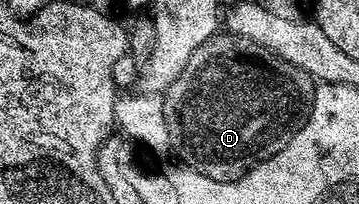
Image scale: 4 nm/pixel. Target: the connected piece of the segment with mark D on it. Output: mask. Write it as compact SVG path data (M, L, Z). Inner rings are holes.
M229 33L213 35L211 39L204 41L204 45L200 45L200 49L196 49L196 53L192 53L192 57L188 57L188 65L184 65L184 73L180 73L180 77L176 77L176 81L172 81L172 85L164 92L165 116L173 150L175 152L178 150L199 171L197 174L201 178L211 179L217 183L231 183L234 179L245 175L257 163L261 163L264 159L271 159L276 153L280 153L280 149L284 149L284 145L292 141L292 137L305 125L307 117L310 116L310 107L314 103L315 86L316 80L308 73L304 73L304 69L296 69L296 65L276 57L276 53L260 45Z

